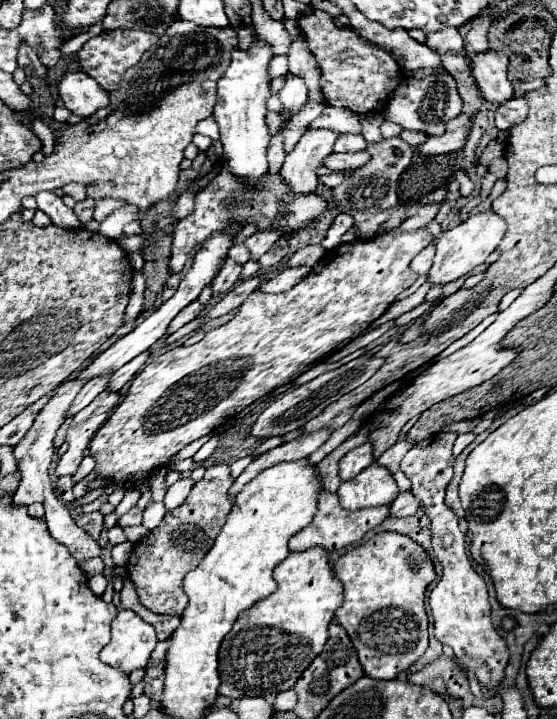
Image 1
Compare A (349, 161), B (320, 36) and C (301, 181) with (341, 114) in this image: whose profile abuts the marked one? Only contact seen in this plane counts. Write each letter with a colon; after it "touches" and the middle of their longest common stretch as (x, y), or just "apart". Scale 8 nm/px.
A: apart
B: touches (343, 107)
C: touches (323, 127)

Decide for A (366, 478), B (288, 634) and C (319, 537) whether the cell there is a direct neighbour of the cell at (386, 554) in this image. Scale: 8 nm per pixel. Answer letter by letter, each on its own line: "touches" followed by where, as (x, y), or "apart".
A: apart
B: touches (343, 591)
C: touches (366, 537)

